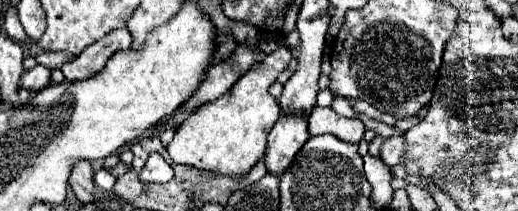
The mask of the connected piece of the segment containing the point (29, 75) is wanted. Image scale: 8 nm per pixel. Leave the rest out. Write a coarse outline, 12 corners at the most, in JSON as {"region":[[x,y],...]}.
{"region":[[38,64],[24,70],[20,88],[38,92],[50,84],[52,70]]}

